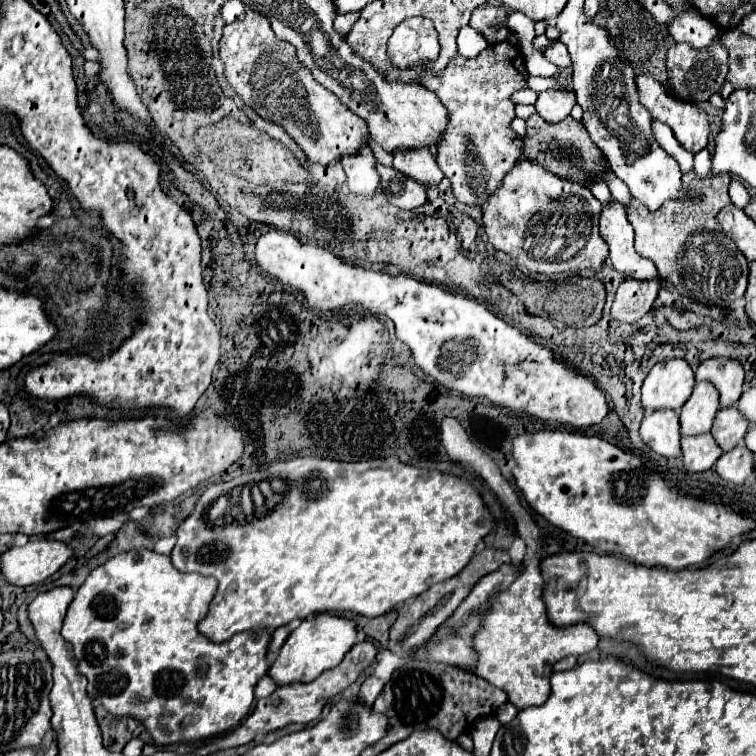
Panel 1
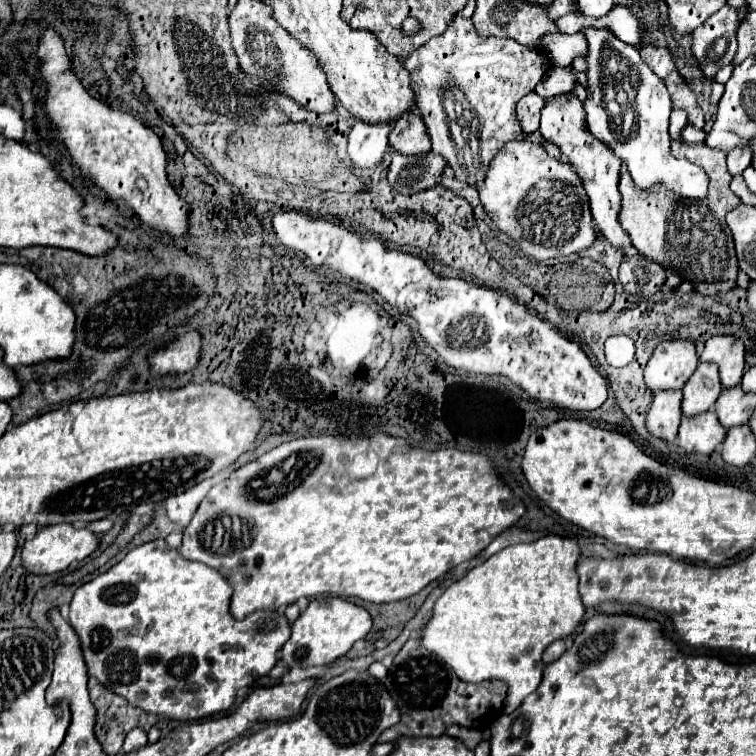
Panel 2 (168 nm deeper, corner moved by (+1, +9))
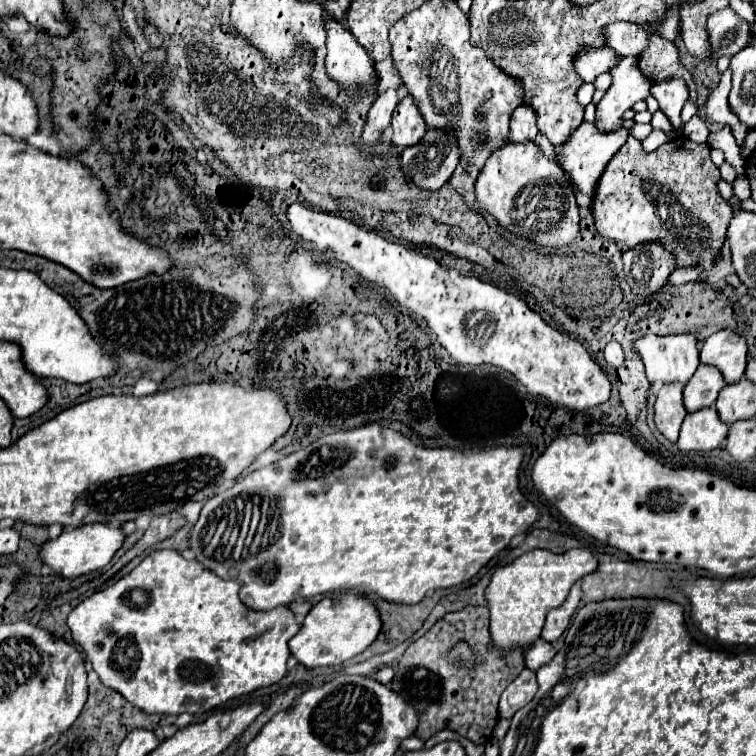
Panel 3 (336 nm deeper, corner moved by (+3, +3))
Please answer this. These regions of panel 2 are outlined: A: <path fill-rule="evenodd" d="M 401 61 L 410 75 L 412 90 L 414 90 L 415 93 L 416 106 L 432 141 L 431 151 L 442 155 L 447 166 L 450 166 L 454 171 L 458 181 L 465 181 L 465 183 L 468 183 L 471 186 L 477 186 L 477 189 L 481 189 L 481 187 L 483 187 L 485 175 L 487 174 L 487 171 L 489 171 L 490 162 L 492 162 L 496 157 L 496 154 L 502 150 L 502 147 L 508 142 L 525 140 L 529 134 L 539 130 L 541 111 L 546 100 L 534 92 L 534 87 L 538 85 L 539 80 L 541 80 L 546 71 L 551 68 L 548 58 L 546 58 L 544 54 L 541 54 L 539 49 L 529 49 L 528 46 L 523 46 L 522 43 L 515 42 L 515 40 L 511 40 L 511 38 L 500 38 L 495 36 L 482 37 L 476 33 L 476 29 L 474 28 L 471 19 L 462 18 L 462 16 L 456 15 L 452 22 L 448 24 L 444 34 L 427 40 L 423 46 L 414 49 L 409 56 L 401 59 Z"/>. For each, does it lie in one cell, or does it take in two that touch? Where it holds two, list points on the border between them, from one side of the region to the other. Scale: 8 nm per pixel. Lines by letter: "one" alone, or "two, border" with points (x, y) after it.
A: two, border (533, 91), (526, 93), (515, 104), (517, 120), (526, 136)

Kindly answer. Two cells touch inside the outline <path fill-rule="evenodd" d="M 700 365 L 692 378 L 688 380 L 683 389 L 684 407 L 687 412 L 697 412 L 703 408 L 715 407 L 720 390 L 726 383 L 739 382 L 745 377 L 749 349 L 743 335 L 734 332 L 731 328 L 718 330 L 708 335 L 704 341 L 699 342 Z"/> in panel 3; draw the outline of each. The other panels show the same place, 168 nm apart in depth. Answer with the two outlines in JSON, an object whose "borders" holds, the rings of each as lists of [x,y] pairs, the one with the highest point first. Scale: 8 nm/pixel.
{"borders":[[[[724,328],[699,344],[700,363],[716,366],[726,383],[736,383],[745,377],[749,349],[743,335]]],[[[700,364],[683,389],[684,407],[687,412],[715,407],[720,390],[726,381],[716,366]]]]}

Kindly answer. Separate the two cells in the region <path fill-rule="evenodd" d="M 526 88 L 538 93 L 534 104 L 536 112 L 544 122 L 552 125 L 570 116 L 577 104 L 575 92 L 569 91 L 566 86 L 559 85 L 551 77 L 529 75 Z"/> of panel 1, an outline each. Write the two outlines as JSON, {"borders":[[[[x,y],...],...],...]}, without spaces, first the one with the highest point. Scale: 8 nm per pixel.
{"borders":[[[[529,75],[527,78],[527,89],[535,91],[535,93],[542,93],[542,91],[548,90],[564,90],[569,91],[566,86],[561,86],[556,80],[551,77],[539,77]]],[[[545,90],[538,94],[534,107],[540,118],[544,119],[544,122],[554,125],[570,116],[576,104],[575,92]]]]}

